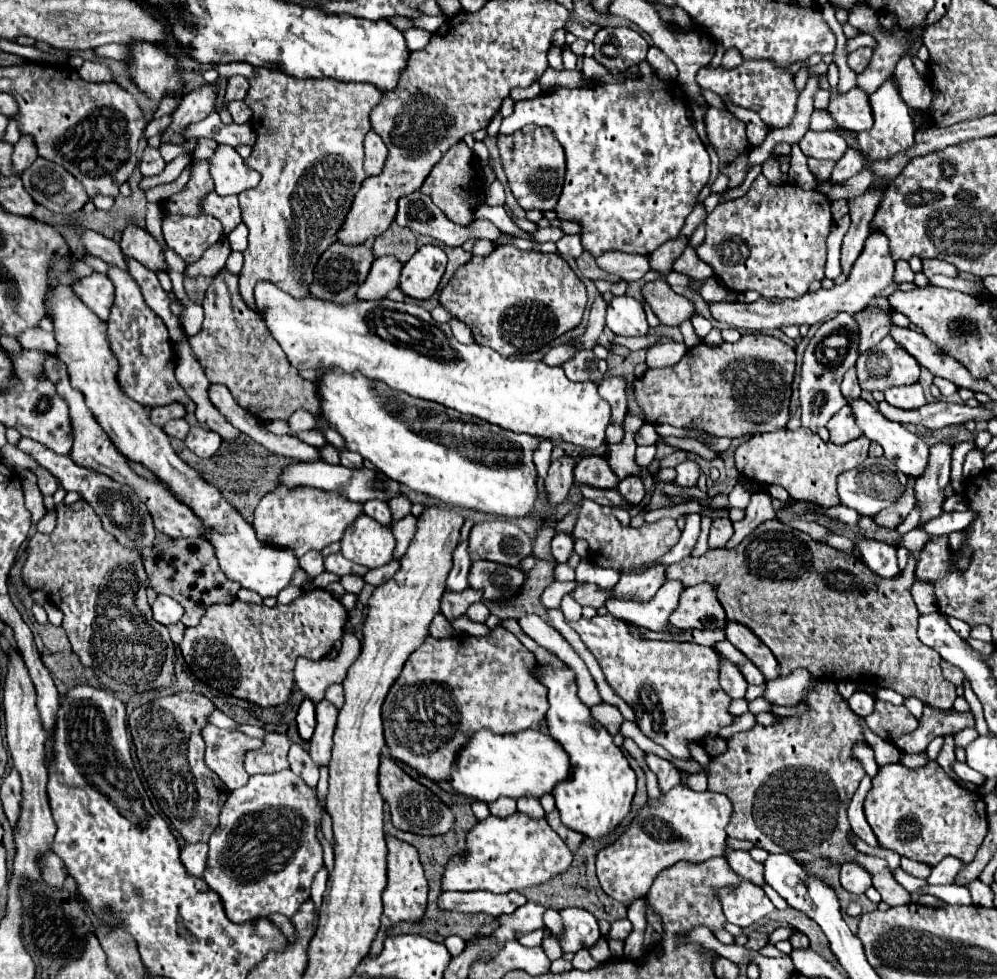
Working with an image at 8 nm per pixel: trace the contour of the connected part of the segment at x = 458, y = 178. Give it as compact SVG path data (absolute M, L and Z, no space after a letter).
M460 141L458 145L454 145L436 165L434 171L430 171L430 175L426 177L426 183L420 187L420 191L424 191L434 205L454 223L458 225L468 225L472 221L472 207L466 203L468 195L476 195L480 187L480 179L474 175L474 161L472 161L472 153L466 147L464 141Z

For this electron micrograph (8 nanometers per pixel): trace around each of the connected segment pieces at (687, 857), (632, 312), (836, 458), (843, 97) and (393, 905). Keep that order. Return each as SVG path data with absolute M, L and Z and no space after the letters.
M686 785L672 787L668 793L662 793L658 799L648 801L638 811L638 815L632 819L632 823L626 827L624 835L620 835L614 843L610 843L608 847L598 851L596 875L598 875L602 889L606 891L606 895L610 895L612 899L616 899L620 903L634 901L634 899L646 897L652 881L664 869L672 867L676 861L682 861L682 859L684 861L706 861L710 857L724 857L728 853L728 849L724 849L724 841L726 841L724 827L728 825L730 815L732 815L732 805L726 795L720 795L720 793L716 795L710 791L696 793L696 791L688 789Z
M628 295L614 297L606 311L606 325L614 335L642 337L648 333L644 305Z
M806 427L796 431L780 429L774 433L752 435L748 441L738 445L734 459L738 471L754 483L782 485L794 501L810 501L820 507L832 507L840 503L836 491L838 475L858 467L868 457L868 445L870 441L864 435L844 445L834 445L830 441L822 441L814 431L806 431Z
M832 62L826 73L830 84L828 113L840 127L844 127L848 131L856 131L856 133L868 131L874 125L868 95L862 89L850 89L848 93L838 93L838 89L836 89L838 74L838 68Z
M394 837L386 839L388 843L388 883L386 889L382 893L382 903L384 903L384 913L382 913L382 927L380 933L376 937L376 941L372 943L370 955L378 955L382 941L386 937L386 929L398 921L408 921L408 923L420 923L426 911L426 895L428 895L428 881L424 877L424 869L418 861L418 853L412 845L398 841Z

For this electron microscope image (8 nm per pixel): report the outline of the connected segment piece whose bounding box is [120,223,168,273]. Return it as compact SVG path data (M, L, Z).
M134 223L128 225L124 229L122 241L120 241L120 249L122 249L124 257L136 259L146 269L150 269L154 273L158 273L158 271L166 271L168 273L168 265L164 261L160 245L146 229L142 229L142 227L134 225Z

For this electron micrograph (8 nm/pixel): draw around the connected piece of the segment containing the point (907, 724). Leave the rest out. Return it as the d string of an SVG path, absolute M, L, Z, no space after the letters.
M876 701L874 711L864 721L876 735L880 735L886 741L892 741L918 727L918 721L904 705L896 707L886 701Z

